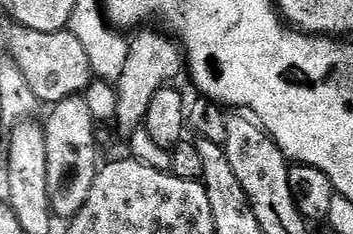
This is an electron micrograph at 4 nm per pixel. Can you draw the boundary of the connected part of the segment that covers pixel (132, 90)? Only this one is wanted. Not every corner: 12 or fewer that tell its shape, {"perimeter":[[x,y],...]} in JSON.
{"perimeter":[[142,27],[129,38],[112,120],[126,139],[156,91],[183,76],[182,47]]}

